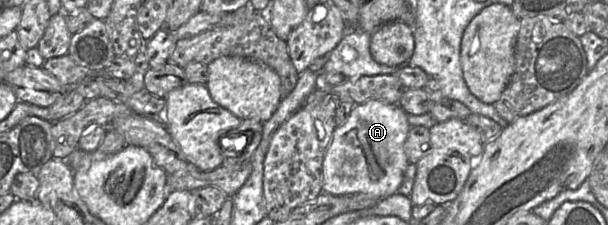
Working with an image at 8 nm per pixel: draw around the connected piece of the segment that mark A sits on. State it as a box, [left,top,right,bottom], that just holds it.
[322,100,411,200]

